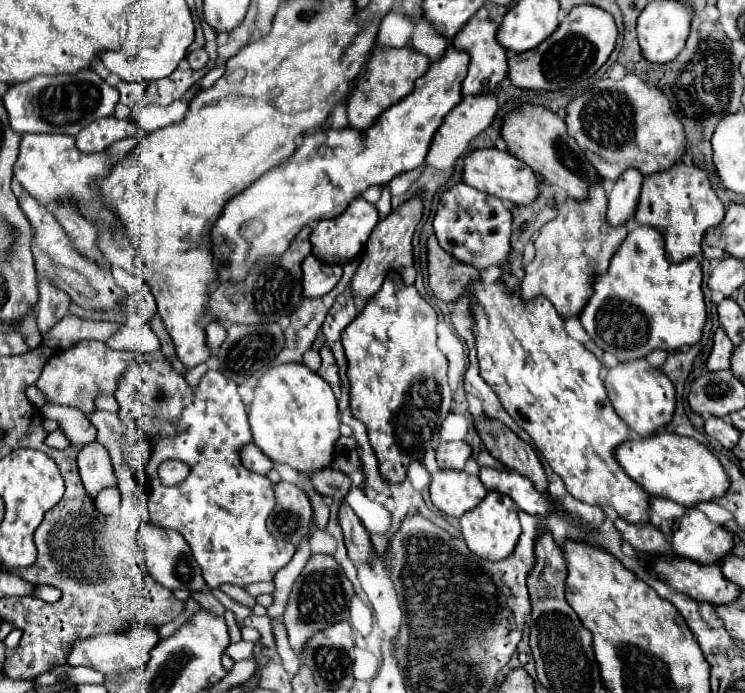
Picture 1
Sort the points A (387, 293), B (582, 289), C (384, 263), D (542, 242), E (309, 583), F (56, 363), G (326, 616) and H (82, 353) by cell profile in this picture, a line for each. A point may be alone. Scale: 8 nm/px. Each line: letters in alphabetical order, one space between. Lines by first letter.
A
B D
C
E G
F H

